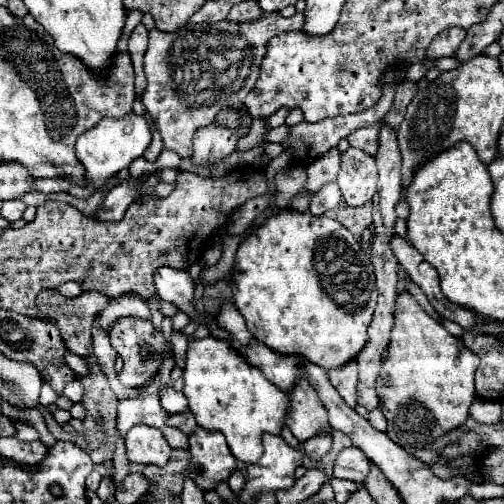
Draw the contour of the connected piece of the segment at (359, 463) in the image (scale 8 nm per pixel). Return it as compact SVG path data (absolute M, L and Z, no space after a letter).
M347 447L343 449L333 465L333 475L337 479L349 479L355 483L363 483L365 475L369 475L371 461L367 455L363 455L357 447Z

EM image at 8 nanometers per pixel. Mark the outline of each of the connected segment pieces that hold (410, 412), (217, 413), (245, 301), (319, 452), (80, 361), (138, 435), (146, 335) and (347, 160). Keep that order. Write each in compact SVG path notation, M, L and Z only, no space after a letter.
M401 293L397 297L397 313L395 313L395 327L391 331L389 353L381 365L381 375L377 377L377 395L379 405L383 407L381 413L387 419L387 435L399 447L413 447L421 449L433 443L437 437L457 429L469 417L469 407L477 399L473 375L477 369L477 355L473 355L461 339L447 333L447 329L437 323L431 315L427 315L419 303L413 299L411 293Z
M213 337L199 341L191 339L183 381L183 395L187 397L197 423L205 431L223 433L231 453L241 463L257 463L263 453L263 433L281 435L287 425L285 417L289 413L289 397L283 391L277 391L261 371L245 363L245 359L241 359L241 355L237 355L225 341Z
M289 209L279 211L239 245L229 279L233 283L235 305L247 321L247 329L275 353L301 355L329 371L355 359L369 341L367 327L377 305L373 265L357 237L335 219Z
M319 435L303 443L303 451L309 459L319 461L331 449L331 435Z
M67 348L65 351L65 361L77 375L85 376L90 373L88 363L83 358L71 353Z
M149 425L133 427L125 437L125 447L127 447L127 459L143 465L163 467L171 455L171 447L165 441L163 433Z
M121 319L117 321L111 331L109 331L109 339L113 349L123 357L123 369L119 373L119 381L127 387L143 387L147 385L159 371L159 365L163 361L165 351L169 349L165 337L161 331L155 331L151 321L145 319Z
M349 147L341 157L341 171L337 177L343 201L351 207L361 207L375 195L377 165L365 151Z

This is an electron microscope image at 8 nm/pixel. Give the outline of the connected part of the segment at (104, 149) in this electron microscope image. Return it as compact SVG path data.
M129 113L121 119L113 119L113 117L105 117L97 123L97 127L85 131L79 139L77 139L77 157L85 167L85 179L87 183L91 183L93 187L101 187L105 185L117 171L125 169L131 165L131 161L135 161L137 157L143 155L143 151L151 145L151 127L147 123L145 117Z

